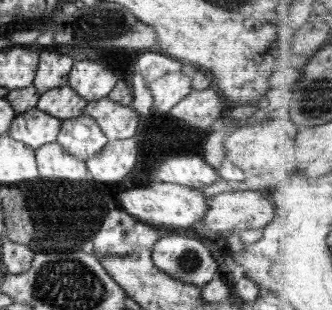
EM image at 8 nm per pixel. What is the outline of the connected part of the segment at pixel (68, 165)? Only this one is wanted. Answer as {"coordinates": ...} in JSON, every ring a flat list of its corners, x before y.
{"coordinates":[[57,141,44,144,35,150,38,174,48,180,91,180,93,176,86,170,82,159,67,153]]}

